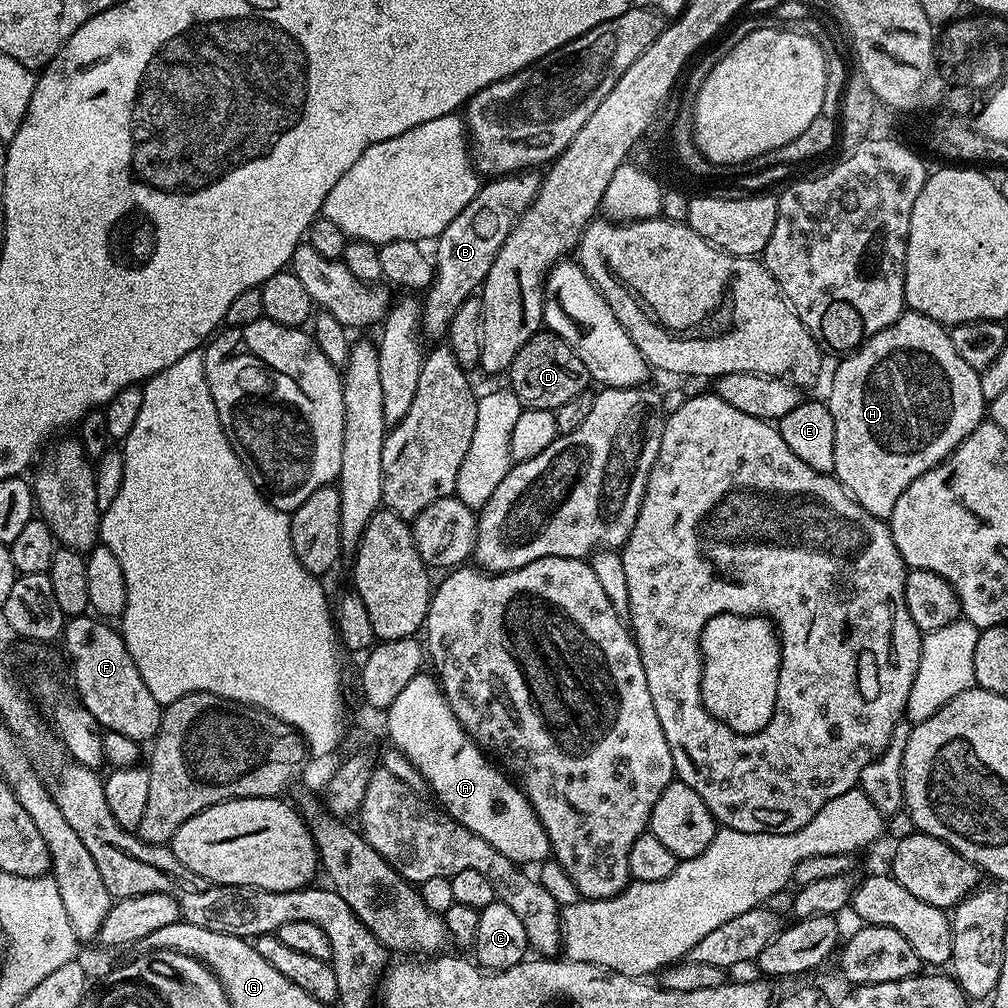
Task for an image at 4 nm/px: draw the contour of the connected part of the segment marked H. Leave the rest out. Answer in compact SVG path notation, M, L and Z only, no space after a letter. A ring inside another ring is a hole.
M911 310L904 311L894 323L878 330L878 334L865 340L859 348L847 353L841 360L844 361L837 366L836 373L832 376L832 389L829 390L828 396L826 395L828 409L834 418L834 475L840 481L840 485L858 502L858 506L862 506L862 510L874 514L874 518L888 522L892 519L894 502L902 498L906 486L910 486L910 482L914 482L922 474L926 474L931 468L941 464L985 419L986 396L984 400L984 384L980 381L981 373L972 368L970 362L962 359L958 355L958 350L954 350L954 342L945 325L926 318L926 314Z

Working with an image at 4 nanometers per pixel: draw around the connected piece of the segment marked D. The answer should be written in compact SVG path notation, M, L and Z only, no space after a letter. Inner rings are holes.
M542 330L531 336L526 345L522 346L522 349L515 355L514 362L511 363L508 378L510 378L510 390L518 398L521 407L552 411L556 411L570 399L578 396L587 389L585 388L587 384L590 384L590 377L582 360L570 350L569 344L564 339L547 330Z

